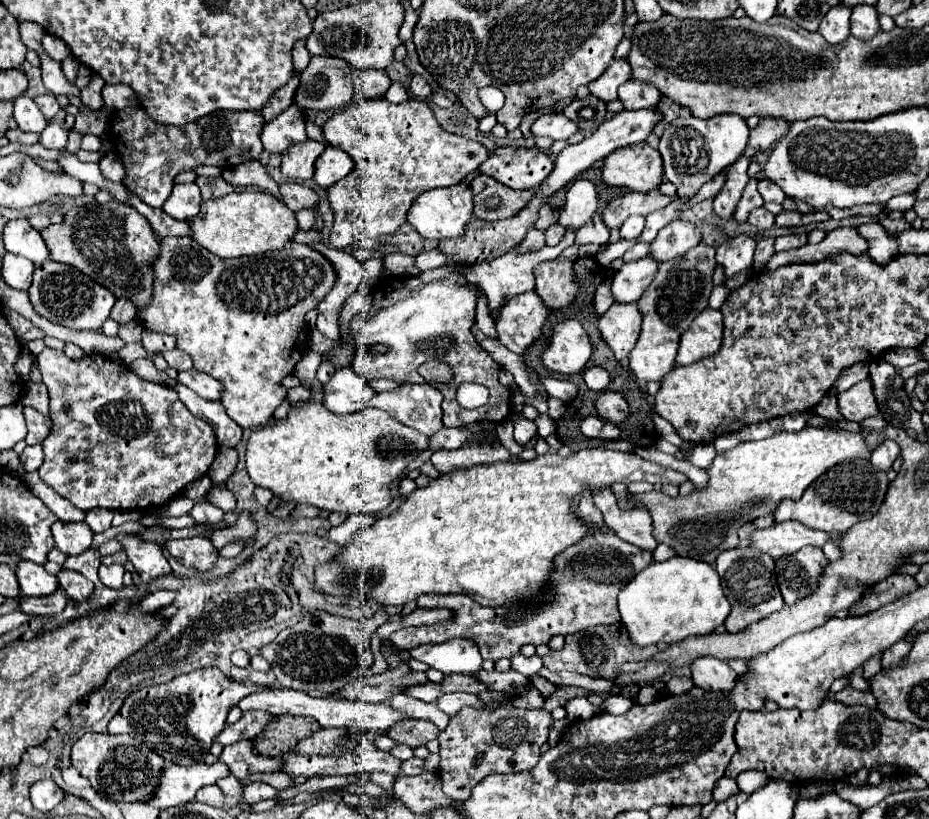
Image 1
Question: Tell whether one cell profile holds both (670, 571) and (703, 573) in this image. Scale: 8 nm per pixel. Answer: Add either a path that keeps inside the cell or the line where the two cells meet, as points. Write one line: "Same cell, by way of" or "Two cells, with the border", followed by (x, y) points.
Same cell, by way of (687, 572)

